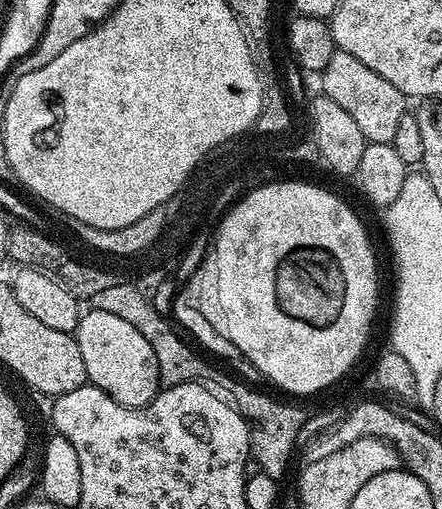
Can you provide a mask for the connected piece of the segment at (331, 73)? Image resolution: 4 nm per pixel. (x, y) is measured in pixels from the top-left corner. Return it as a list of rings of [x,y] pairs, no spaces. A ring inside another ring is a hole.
[[[337,49],[332,53],[332,61],[321,71],[321,94],[327,95],[336,105],[341,105],[356,120],[360,133],[364,133],[367,143],[393,143],[396,129],[400,126],[400,117],[408,114],[407,96],[392,85],[392,81],[384,81],[380,73],[372,73],[364,61],[356,61],[352,53],[344,53]]]

